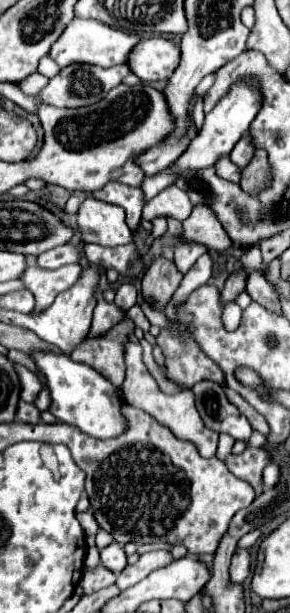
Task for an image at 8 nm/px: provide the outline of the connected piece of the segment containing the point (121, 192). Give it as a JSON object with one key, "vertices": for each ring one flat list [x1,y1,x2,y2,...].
{"vertices":[[109,181,103,189,95,191,93,197,99,201,107,201,107,203,115,203,115,205,123,207,127,213,127,225,131,229,135,229,137,223,141,221,143,193,139,187,131,187,131,185,119,183,119,181]]}

